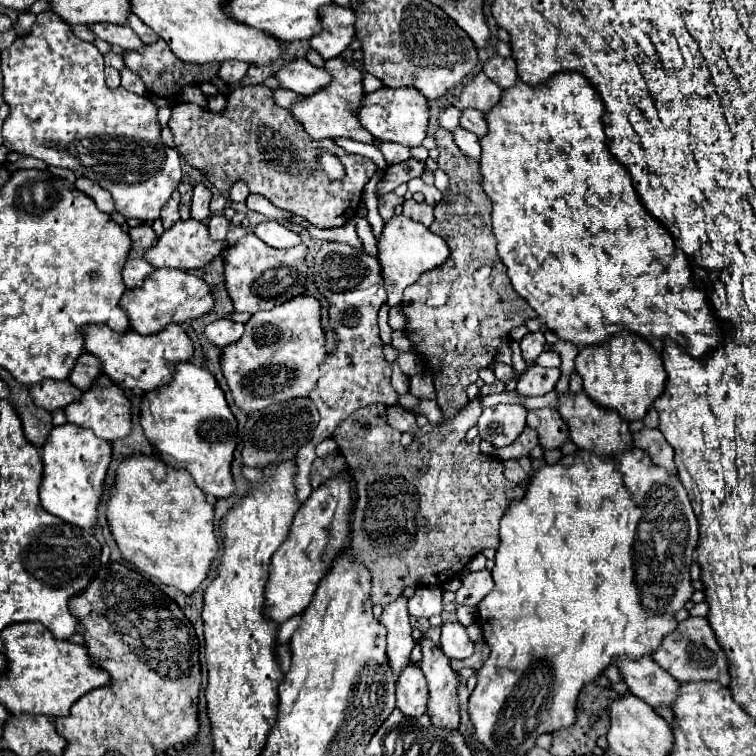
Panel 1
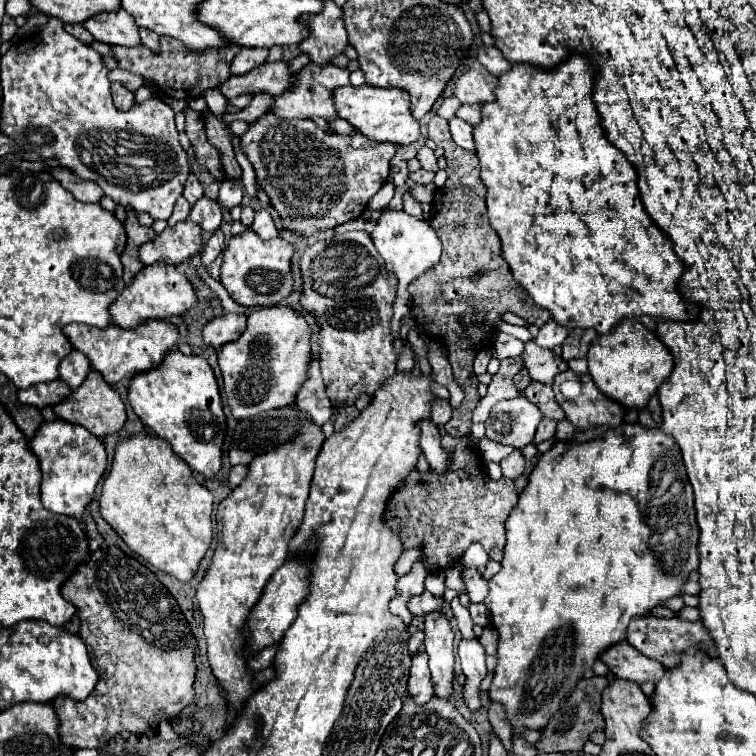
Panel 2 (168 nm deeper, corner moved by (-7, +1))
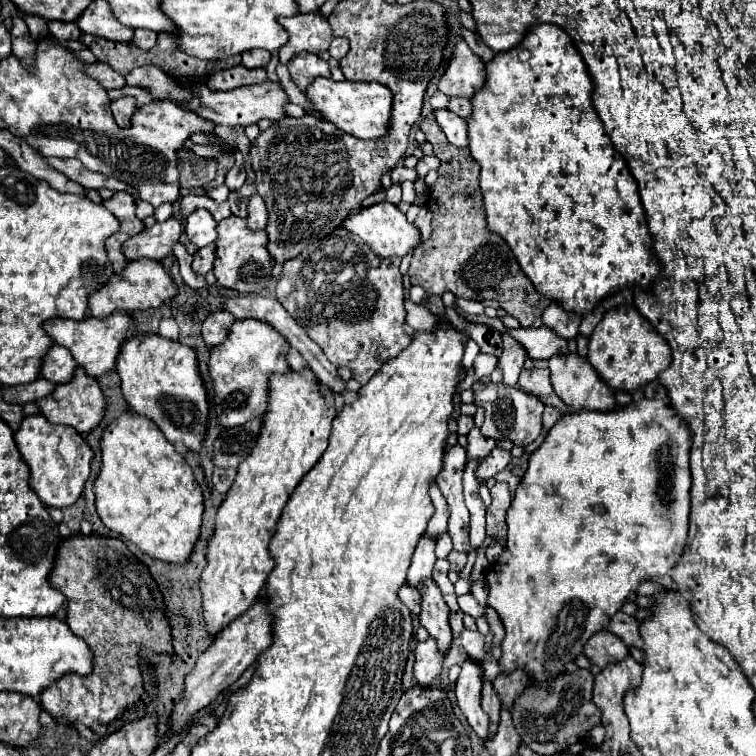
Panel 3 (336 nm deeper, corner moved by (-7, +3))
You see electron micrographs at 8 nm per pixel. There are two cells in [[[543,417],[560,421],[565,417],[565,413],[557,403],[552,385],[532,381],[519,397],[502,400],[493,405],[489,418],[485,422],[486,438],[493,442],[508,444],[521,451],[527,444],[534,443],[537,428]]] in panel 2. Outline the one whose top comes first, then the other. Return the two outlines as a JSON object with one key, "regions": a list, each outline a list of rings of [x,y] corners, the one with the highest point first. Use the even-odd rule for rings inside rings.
{"regions":[[[[532,381],[529,386],[523,390],[521,395],[533,402],[533,404],[541,410],[542,414],[544,414],[544,417],[551,417],[552,420],[557,421],[565,417],[565,413],[557,403],[552,385]]],[[[521,395],[493,405],[485,422],[486,438],[521,449],[534,443],[534,437],[544,414]]]]}

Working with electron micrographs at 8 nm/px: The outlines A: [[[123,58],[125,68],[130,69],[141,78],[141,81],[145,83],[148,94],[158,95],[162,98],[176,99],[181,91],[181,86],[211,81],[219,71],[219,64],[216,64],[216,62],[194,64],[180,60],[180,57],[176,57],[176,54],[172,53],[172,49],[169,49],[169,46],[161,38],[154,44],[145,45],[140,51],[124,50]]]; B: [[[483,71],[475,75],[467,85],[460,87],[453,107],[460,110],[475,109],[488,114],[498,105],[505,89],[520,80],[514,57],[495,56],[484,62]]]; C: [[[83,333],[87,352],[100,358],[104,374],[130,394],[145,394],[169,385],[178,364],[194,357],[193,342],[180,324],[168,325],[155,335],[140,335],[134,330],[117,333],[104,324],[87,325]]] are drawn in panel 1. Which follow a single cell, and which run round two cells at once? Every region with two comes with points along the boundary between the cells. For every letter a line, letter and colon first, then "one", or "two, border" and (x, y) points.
A: one
B: two, border (482, 72), (493, 81), (503, 90)
C: one

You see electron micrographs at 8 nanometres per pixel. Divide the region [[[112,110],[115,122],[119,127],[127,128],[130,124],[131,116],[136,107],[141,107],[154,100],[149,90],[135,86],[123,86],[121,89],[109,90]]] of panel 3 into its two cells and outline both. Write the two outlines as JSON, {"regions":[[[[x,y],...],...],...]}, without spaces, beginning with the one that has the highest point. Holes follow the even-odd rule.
{"regions":[[[[128,85],[123,86],[123,88],[121,89],[109,90],[108,94],[111,101],[117,98],[121,98],[123,96],[131,96],[135,98],[136,107],[144,106],[154,100],[149,90]]],[[[123,96],[111,101],[110,108],[112,110],[115,122],[119,127],[127,128],[130,124],[131,116],[136,109],[135,98],[131,96]]]]}

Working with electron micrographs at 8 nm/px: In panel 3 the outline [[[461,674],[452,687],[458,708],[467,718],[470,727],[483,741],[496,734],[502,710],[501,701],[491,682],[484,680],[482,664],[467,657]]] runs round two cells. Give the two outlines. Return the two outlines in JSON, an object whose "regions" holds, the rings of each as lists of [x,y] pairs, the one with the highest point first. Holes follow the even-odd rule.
{"regions":[[[[467,657],[460,673],[452,687],[457,698],[457,706],[477,736],[486,741],[489,737],[489,716],[481,706],[484,680],[482,664],[475,658]]],[[[483,680],[481,706],[489,716],[488,739],[492,739],[496,734],[497,727],[499,726],[502,706],[498,694],[495,693],[494,686],[487,680]]]]}

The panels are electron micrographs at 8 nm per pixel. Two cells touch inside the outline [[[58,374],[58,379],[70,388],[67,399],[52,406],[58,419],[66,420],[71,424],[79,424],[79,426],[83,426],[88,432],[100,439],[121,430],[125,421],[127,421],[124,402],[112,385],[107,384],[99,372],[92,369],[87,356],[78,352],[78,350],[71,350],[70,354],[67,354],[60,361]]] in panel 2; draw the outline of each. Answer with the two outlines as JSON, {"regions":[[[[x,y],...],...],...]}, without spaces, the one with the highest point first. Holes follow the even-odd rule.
{"regions":[[[[73,349],[60,361],[58,379],[67,384],[70,389],[74,389],[83,384],[90,369],[92,366],[87,356]]],[[[90,369],[83,384],[70,389],[67,399],[53,405],[52,408],[58,419],[66,420],[71,424],[79,424],[97,438],[103,439],[105,436],[121,430],[127,421],[126,408],[123,403],[119,393],[113,389],[112,385],[107,384],[95,369]]]]}

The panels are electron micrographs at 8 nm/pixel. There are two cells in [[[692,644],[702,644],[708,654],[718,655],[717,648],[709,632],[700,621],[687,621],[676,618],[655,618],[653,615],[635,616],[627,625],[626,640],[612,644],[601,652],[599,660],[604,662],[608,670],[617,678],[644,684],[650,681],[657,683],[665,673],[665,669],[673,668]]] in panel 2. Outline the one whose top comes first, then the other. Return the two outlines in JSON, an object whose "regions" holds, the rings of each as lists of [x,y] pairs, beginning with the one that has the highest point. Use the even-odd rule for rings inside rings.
{"regions":[[[[653,615],[635,616],[627,625],[626,641],[662,666],[673,668],[692,644],[702,644],[708,654],[718,655],[717,648],[709,632],[700,621],[687,621],[676,618],[655,618]]],[[[626,640],[609,646],[601,652],[599,660],[604,662],[617,678],[639,685],[647,681],[657,683],[665,673],[665,667],[660,662],[644,656]]]]}

